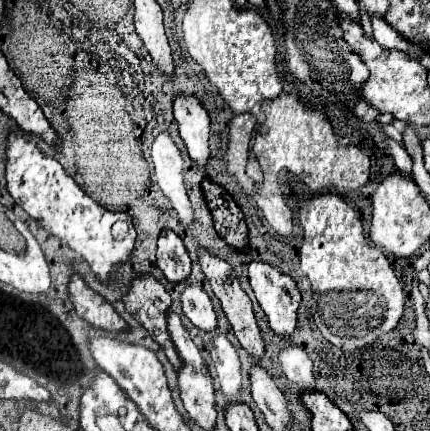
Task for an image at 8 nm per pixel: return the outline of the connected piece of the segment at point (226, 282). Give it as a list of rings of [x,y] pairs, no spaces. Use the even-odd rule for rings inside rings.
[[[199,249],[199,265],[201,265],[201,271],[205,273],[205,277],[209,279],[215,297],[221,301],[221,309],[225,311],[225,315],[227,315],[227,319],[231,323],[231,329],[235,331],[235,337],[239,339],[241,347],[247,353],[251,353],[253,357],[261,359],[263,353],[265,353],[265,343],[261,339],[261,331],[257,327],[257,321],[255,321],[255,315],[253,315],[253,309],[251,309],[251,301],[249,301],[247,293],[241,289],[235,273],[233,273],[233,267],[227,261],[219,259],[217,255],[209,253],[207,249]]]

